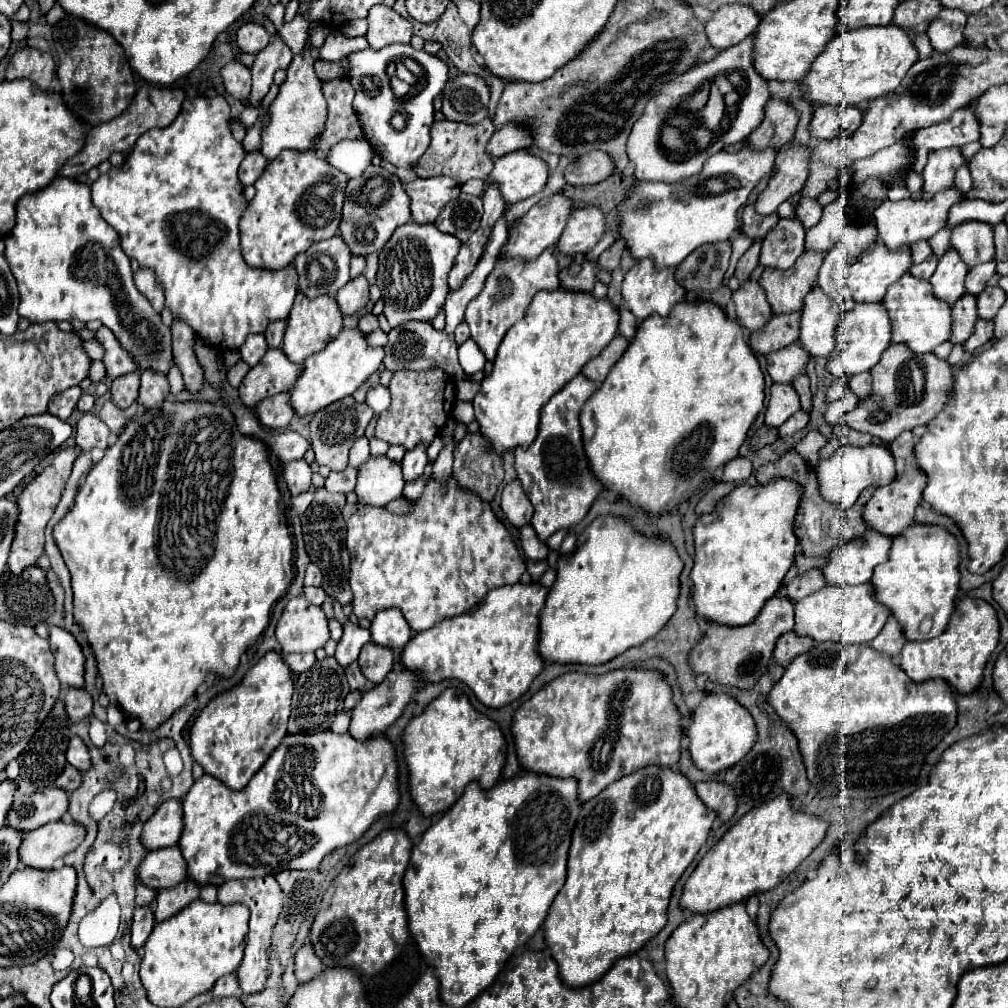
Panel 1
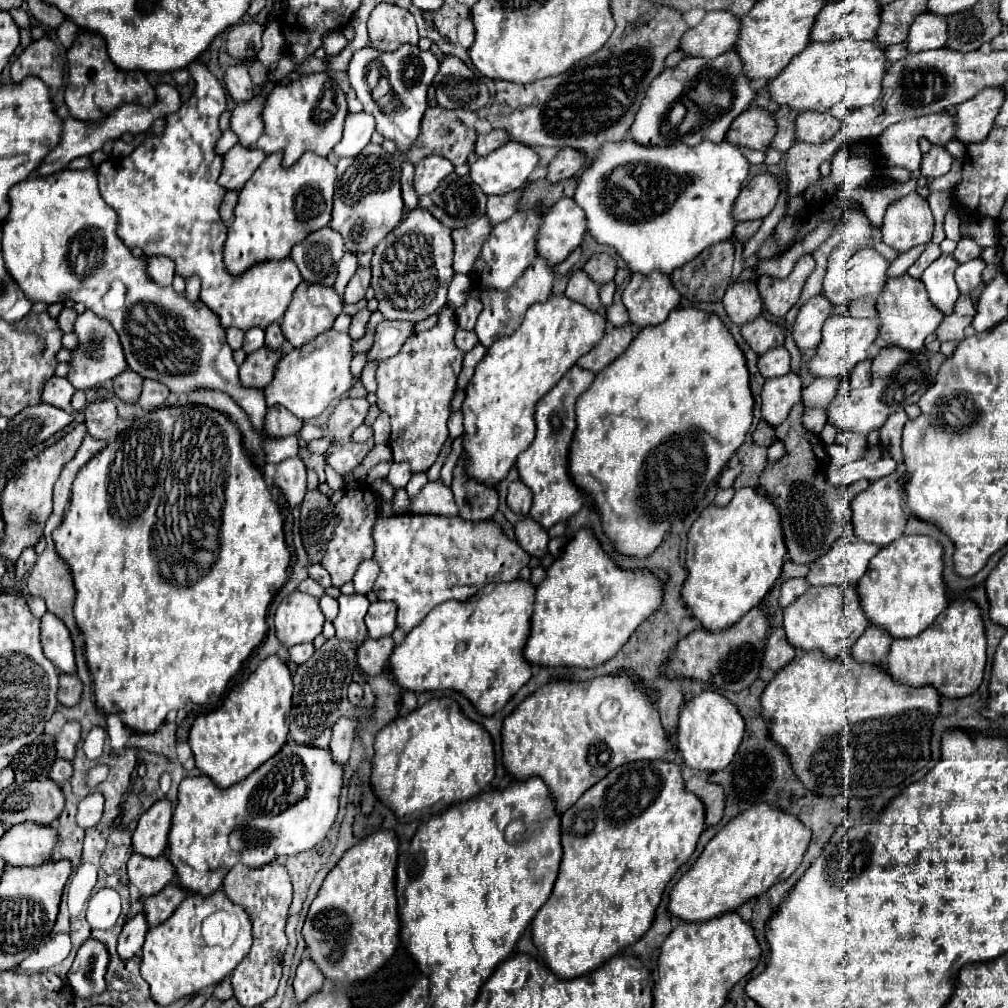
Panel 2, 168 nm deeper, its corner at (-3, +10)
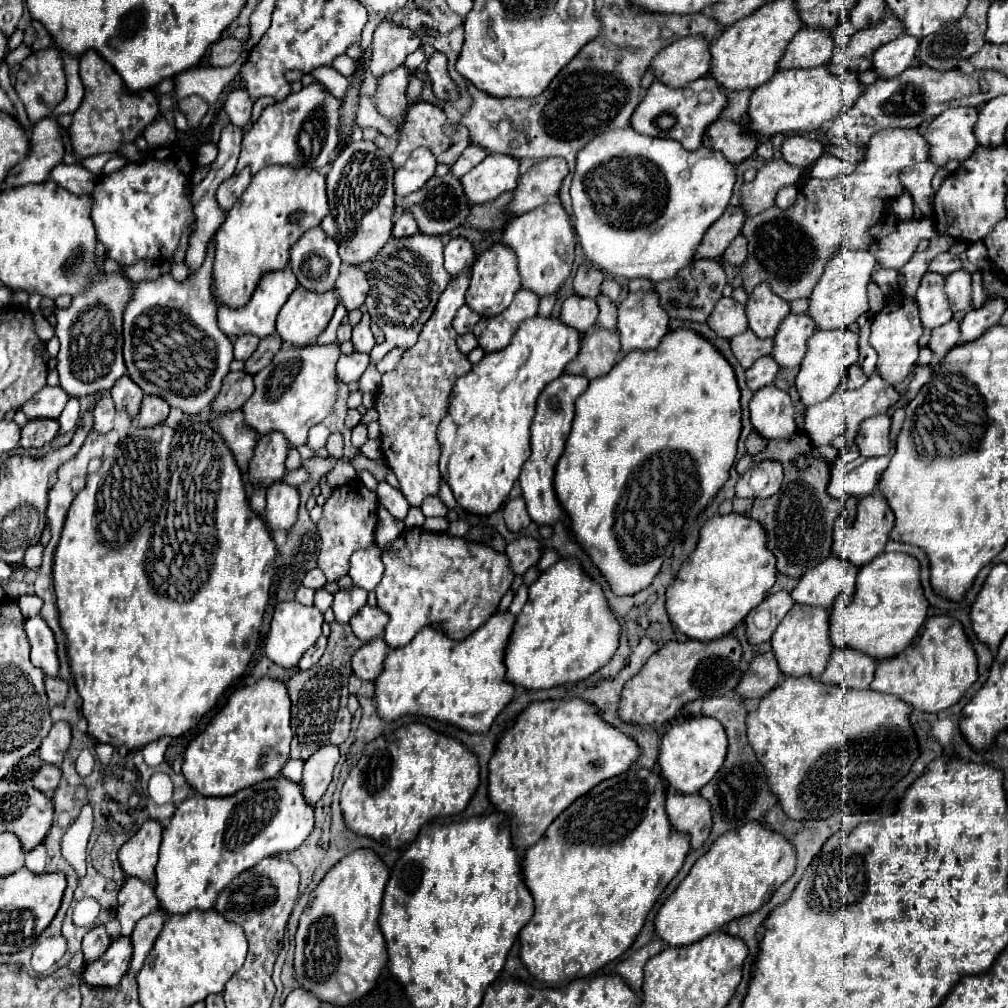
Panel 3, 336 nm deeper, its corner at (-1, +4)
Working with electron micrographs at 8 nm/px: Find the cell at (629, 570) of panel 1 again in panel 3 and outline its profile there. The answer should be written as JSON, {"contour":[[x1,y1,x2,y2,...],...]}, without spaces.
{"contour":[[574,558,558,560,554,566,544,570,538,580,528,588,528,602,516,616,514,630,504,654,506,680,526,690,548,690,566,682,578,682,600,670,618,648,620,624,610,612,602,588,578,566]]}

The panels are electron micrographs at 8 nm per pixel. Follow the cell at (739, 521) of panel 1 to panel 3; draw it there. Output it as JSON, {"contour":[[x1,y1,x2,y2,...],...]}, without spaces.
{"contour":[[716,514,702,526,696,550,684,560,678,576,668,586,668,618,678,632,692,640,718,640,732,632,766,598,776,576,776,558,766,548,764,528,742,514]]}

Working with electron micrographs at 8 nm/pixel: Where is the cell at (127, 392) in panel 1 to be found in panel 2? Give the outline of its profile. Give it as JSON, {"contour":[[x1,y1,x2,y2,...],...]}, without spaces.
{"contour":[[124,370,118,378,114,378,114,392,122,402,134,404,138,402,142,390,142,378,138,378,138,374,134,374,132,370]]}

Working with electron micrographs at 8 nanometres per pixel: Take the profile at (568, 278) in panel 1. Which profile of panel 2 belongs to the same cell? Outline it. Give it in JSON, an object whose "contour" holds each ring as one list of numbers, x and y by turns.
{"contour":[[574,270,570,274,570,280,568,280,568,286,566,286,564,294,572,300,582,302,590,310,598,310,600,308,598,290,600,290,600,286,592,278,586,278,584,270]]}

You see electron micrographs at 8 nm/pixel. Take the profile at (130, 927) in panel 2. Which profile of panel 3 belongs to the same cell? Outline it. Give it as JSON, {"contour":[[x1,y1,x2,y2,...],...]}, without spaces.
{"contour":[[130,938,112,940,104,956,100,956,100,960,94,960,84,968,82,978,86,984,92,984,94,988,114,988,126,974,130,958,132,958]]}

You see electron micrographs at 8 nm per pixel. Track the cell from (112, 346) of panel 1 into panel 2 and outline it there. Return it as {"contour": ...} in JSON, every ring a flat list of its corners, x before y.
{"contour":[[86,310,84,314,78,314,76,324,74,324,74,332,80,340,80,346,74,350,74,358,72,358,72,370,68,372,68,380,78,388,78,390,86,390,86,388,98,388,102,386,108,378,116,378,118,374,122,374,128,364,124,360,124,352,118,340,118,334,112,330,110,322,104,318,98,318,96,314,92,314,92,310]]}

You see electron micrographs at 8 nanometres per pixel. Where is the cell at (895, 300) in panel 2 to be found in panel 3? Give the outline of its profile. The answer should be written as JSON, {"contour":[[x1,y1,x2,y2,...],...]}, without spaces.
{"contour":[[902,298,902,300,890,300,874,318,872,318,872,334,870,344,878,352,878,364,876,372,884,378,886,384,898,386,904,382,918,360,918,338,922,336,922,324,920,324,920,310,914,300]]}

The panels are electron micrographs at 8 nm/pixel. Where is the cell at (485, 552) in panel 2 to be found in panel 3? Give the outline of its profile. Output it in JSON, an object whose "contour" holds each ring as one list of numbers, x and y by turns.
{"contour":[[422,528,406,530,382,550,382,562,386,570,376,588,376,596,378,608,390,616,384,628,384,640,390,648,410,644,426,626,440,628,452,640,464,640,464,636,470,636,492,616,514,578,508,568,508,558,490,546,464,542,450,534,426,532]]}

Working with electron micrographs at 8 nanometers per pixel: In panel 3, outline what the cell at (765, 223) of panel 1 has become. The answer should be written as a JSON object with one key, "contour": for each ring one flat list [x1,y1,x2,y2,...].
{"contour":[[738,234,730,246,726,248,726,252,722,254,722,258,732,264,732,266,742,266,742,262,746,260,746,238,742,234]]}

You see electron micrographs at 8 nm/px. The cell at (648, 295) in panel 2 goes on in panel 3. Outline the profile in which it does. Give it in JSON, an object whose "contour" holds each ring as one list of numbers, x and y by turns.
{"contour":[[656,292,630,294,618,306,620,350,652,350,668,332,668,316,658,306]]}

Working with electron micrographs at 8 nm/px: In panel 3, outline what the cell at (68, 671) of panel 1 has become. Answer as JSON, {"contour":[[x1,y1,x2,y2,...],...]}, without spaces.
{"contour":[[28,618,24,624,28,642,30,642,30,660,36,664,46,676,58,674,58,656,56,656,56,642,54,634,48,624,40,618]]}

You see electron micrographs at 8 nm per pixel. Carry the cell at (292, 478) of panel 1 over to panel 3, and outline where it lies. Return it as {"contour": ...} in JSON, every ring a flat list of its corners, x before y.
{"contour":[[276,482,274,486,268,488,266,492,268,504,266,504,266,514,264,520,268,522,266,526,270,532,284,530,288,532,296,524,298,516,298,506,300,506,300,494,298,488,292,488,288,484]]}

